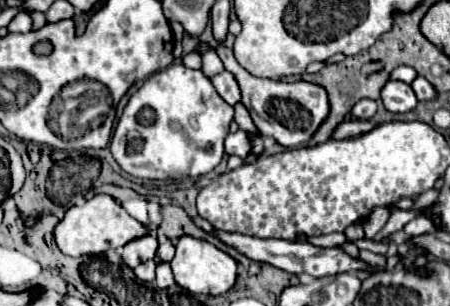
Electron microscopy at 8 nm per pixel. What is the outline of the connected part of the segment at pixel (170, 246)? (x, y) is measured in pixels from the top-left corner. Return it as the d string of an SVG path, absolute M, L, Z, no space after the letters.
M160 237L160 247L158 247L158 251L156 251L156 257L154 257L154 261L156 263L162 263L162 261L172 261L172 257L174 257L174 243L168 239L168 237Z

